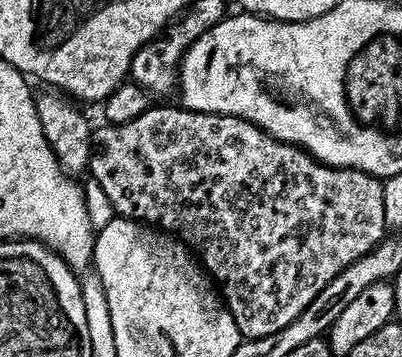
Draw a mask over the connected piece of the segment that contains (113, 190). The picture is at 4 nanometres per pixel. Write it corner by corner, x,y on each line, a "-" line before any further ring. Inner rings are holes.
175,105
176,107
156,107
149,106
147,111
143,111
138,117
134,117
125,123
113,123
111,125
97,126
92,133
92,158
90,160
91,178
98,181
98,185
102,185
102,189
106,192
106,197
110,197
110,205
113,212
122,219
135,219
141,223
149,224
157,229
163,229
165,232
171,233
177,239
183,241
190,248
193,255
202,264
209,276
218,284
219,294
224,300
224,304
228,306
228,311
234,317
234,325
238,325
241,336
244,339
257,339
258,337
266,337
278,333
282,329
286,329
286,325
290,325
290,321
294,321
301,313
302,309
306,309
314,301
314,297
318,293
322,293
322,289
326,289
326,285
338,277
338,273
342,273
342,269
346,269
354,261
358,261
362,256
376,248
377,243
386,235
386,224
384,222
384,184
377,179
375,175
366,173
365,171
357,171
355,169
341,169
338,167
329,167
328,164
320,162
320,160
309,155
303,147
296,147
293,143
284,143
280,139
273,137
269,131
263,129
256,123
246,121
242,117
234,117
233,115
215,115
214,113
206,113
205,111
190,111
183,105

